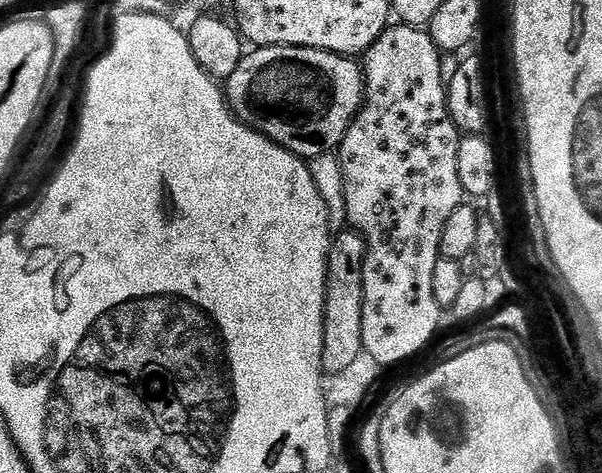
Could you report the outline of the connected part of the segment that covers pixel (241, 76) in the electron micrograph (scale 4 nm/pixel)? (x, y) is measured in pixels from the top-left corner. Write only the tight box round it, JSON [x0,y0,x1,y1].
[226,47,364,162]

